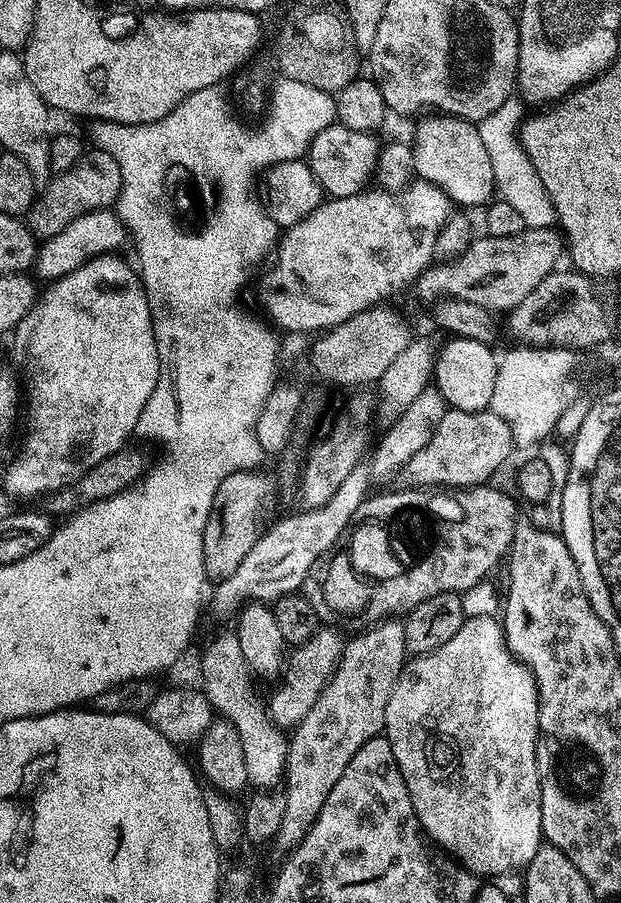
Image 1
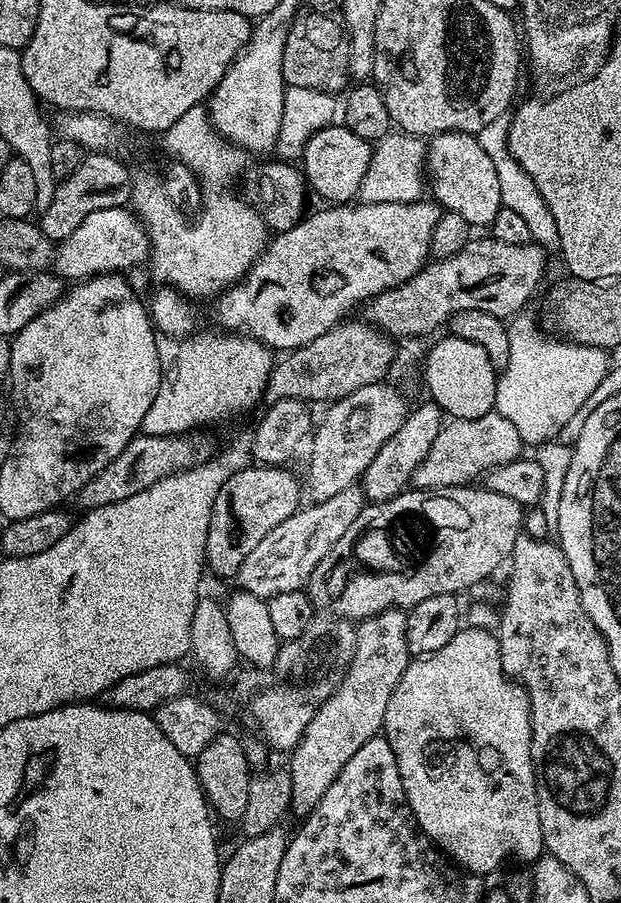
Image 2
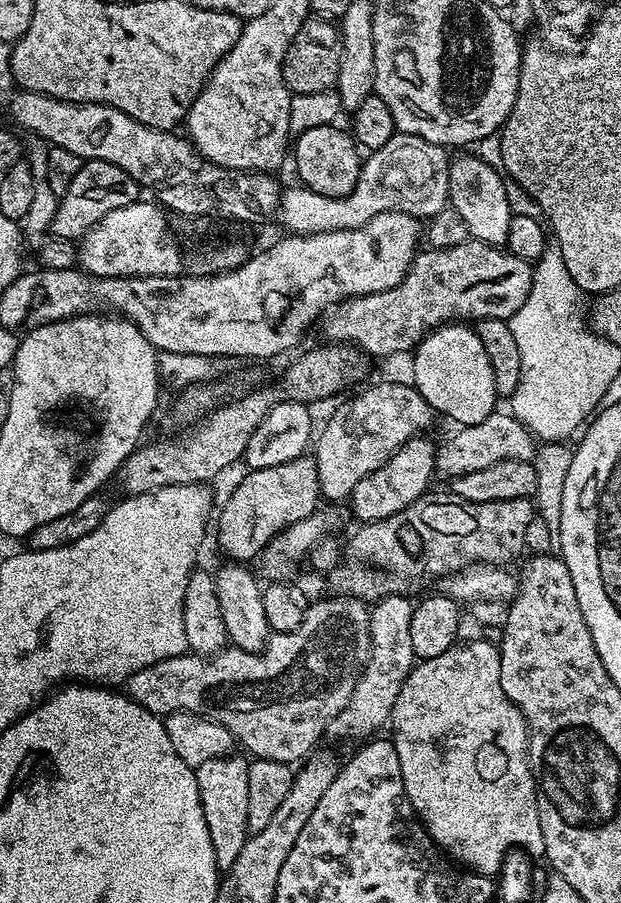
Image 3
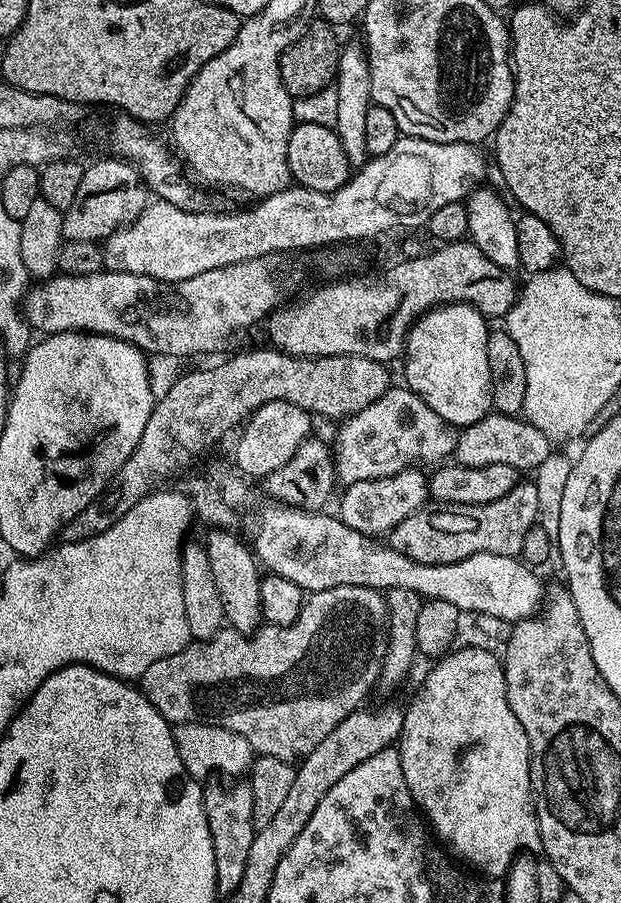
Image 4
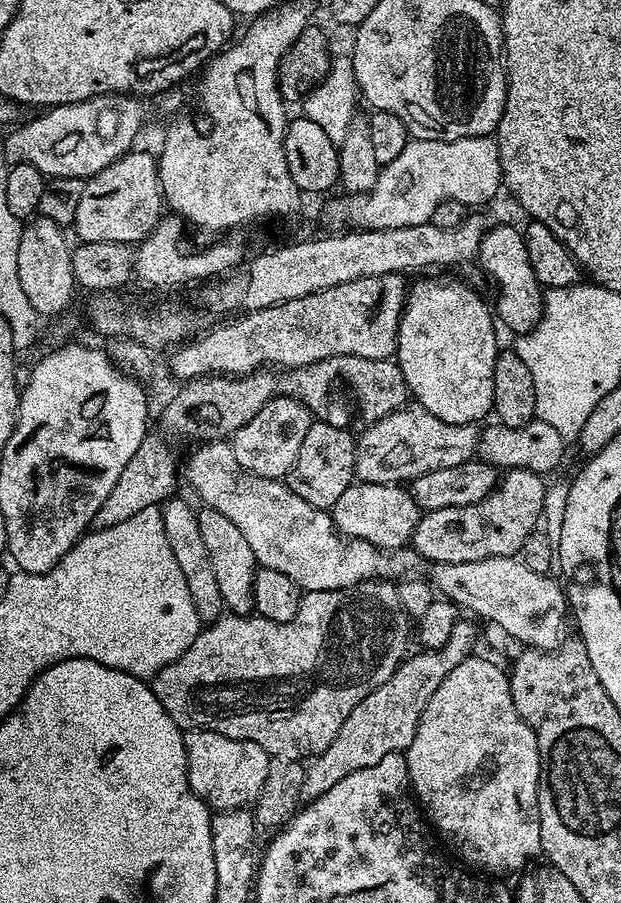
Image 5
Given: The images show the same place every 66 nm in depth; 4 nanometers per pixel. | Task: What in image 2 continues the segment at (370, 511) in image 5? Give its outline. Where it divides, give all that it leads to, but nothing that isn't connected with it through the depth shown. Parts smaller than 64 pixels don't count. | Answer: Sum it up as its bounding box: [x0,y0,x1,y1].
[362,402,442,502]

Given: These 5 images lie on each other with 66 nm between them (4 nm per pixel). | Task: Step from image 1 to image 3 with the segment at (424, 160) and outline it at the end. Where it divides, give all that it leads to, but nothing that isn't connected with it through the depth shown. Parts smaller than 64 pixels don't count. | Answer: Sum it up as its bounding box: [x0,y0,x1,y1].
[448,154,513,246]

